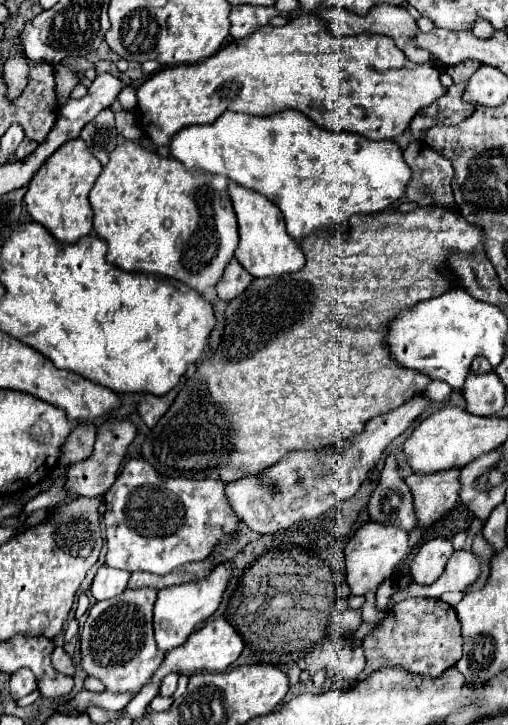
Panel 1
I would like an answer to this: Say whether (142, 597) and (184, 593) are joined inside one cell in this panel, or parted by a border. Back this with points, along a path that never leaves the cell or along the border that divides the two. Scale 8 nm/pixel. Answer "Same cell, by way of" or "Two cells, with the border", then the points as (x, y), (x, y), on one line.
Two cells, with the border (158, 591), (158, 598), (154, 607), (154, 633), (157, 646), (164, 653), (166, 653)

